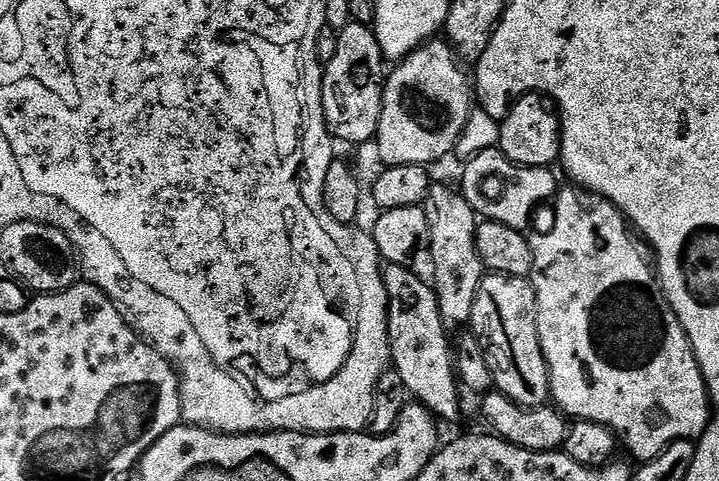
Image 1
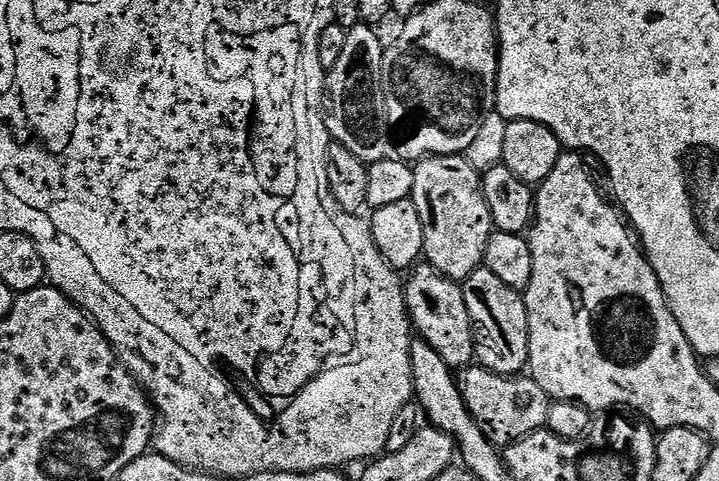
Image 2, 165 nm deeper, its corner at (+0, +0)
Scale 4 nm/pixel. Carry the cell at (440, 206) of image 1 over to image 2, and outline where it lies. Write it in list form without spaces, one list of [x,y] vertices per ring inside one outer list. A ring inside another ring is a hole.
[[[467,155],[459,156],[426,156],[415,165],[416,177],[412,201],[418,206],[418,214],[422,214],[424,227],[423,259],[431,267],[438,269],[446,278],[463,282],[474,274],[474,270],[481,267],[486,254],[486,242],[490,242],[494,231],[490,206],[486,202],[484,182],[481,173],[470,166]]]

